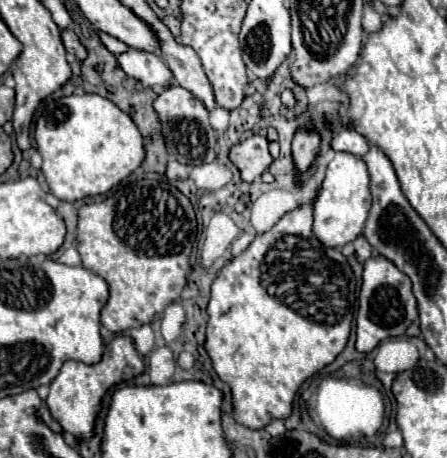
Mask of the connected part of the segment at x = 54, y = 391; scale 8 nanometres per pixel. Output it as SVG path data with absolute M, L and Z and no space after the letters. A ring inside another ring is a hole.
M115 336L103 350L103 356L97 364L83 364L69 360L63 364L59 376L51 382L47 396L47 406L53 418L63 426L65 432L71 432L77 440L87 440L93 434L93 424L101 406L103 394L121 380L131 380L145 370L143 356L139 356L133 340L129 336Z

